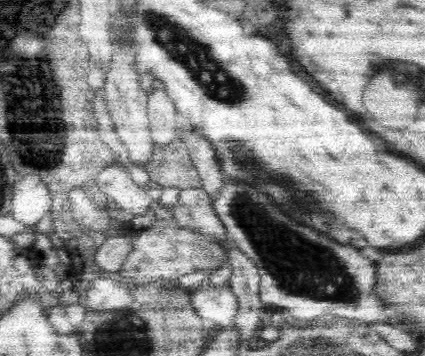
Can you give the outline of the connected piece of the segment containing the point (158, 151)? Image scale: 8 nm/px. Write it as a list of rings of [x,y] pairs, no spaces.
[[[183,135],[176,137],[167,147],[155,147],[152,152],[156,160],[148,172],[155,186],[180,189],[202,189],[202,179],[192,163]]]

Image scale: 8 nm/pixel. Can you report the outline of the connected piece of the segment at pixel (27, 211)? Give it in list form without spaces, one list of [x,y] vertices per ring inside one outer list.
[[[19,175],[13,186],[11,215],[26,226],[36,225],[51,210],[51,194],[38,175]]]

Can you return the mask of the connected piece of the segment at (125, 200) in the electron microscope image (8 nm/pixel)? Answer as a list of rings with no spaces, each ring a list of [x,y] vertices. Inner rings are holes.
[[[120,164],[104,168],[96,176],[96,180],[97,188],[100,188],[109,200],[114,201],[114,206],[134,216],[145,213],[154,197],[153,192],[136,185],[128,169]]]

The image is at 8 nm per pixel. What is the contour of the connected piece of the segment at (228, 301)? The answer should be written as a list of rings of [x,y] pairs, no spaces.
[[[202,284],[191,290],[191,306],[208,326],[232,327],[238,314],[238,299],[227,285]]]

